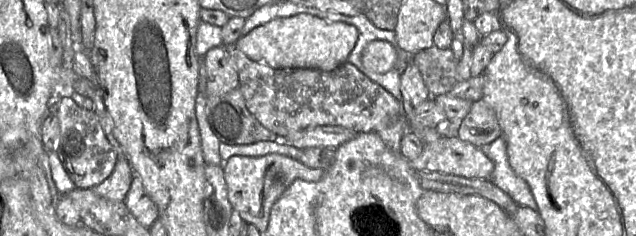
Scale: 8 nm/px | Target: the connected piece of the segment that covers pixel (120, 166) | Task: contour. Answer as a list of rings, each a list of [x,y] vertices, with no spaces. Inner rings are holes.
[[[125,157],[118,158],[112,173],[91,189],[109,201],[122,202],[130,189],[134,174],[128,160]]]

